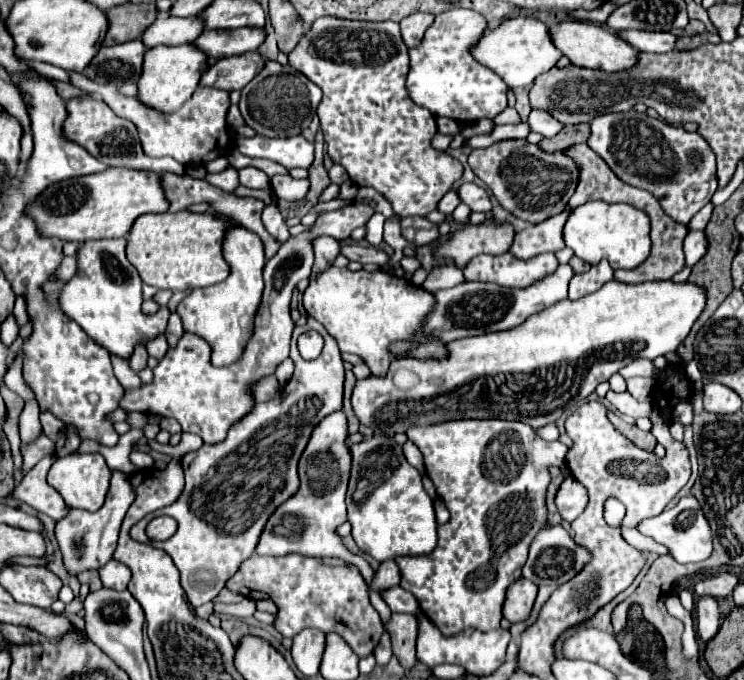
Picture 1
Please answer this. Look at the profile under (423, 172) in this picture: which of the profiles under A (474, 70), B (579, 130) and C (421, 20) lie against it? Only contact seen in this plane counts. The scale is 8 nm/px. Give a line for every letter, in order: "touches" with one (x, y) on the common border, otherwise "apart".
A: touches (407, 90)
B: apart
C: touches (401, 36)

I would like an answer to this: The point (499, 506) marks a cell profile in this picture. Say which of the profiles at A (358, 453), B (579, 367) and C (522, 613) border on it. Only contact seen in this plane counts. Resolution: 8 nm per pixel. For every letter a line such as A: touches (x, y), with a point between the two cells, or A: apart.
A: touches (422, 554)
B: touches (474, 418)
C: touches (505, 596)

